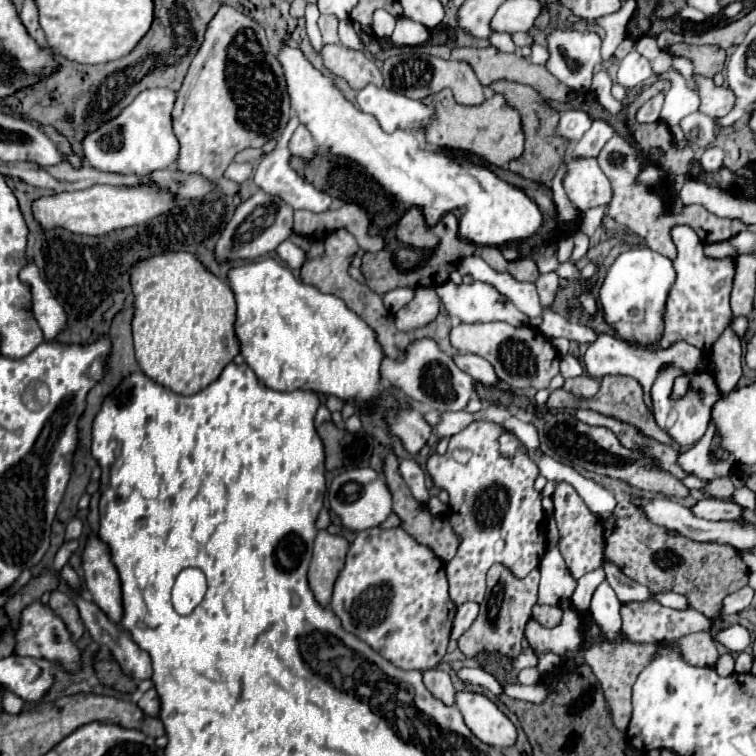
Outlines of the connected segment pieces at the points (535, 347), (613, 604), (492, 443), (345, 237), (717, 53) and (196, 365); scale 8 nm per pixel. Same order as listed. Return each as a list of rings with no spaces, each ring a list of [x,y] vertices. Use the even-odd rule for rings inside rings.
[[[486,322],[486,324],[458,324],[450,332],[450,342],[462,354],[478,354],[486,358],[500,380],[508,382],[512,388],[548,388],[550,380],[558,374],[560,354],[556,348],[540,334],[540,330],[530,326],[514,328],[508,322]]]
[[[602,582],[592,596],[590,614],[596,622],[596,626],[600,628],[600,638],[606,642],[614,642],[620,634],[620,626],[622,626],[620,606],[622,606],[622,602],[616,598],[610,584]]]
[[[488,420],[472,422],[472,424],[468,424],[464,430],[460,430],[458,434],[454,434],[454,436],[450,438],[450,444],[448,444],[446,454],[440,456],[438,452],[434,452],[434,454],[430,454],[428,460],[426,460],[426,470],[428,470],[430,478],[432,478],[432,484],[434,484],[436,488],[440,488],[440,490],[446,490],[446,492],[450,494],[450,518],[448,518],[448,520],[450,520],[450,524],[452,524],[452,530],[460,536],[458,552],[456,552],[456,556],[446,564],[448,570],[445,570],[447,580],[450,582],[450,598],[452,598],[452,602],[454,602],[456,606],[460,606],[460,604],[464,604],[464,602],[478,602],[478,604],[480,604],[480,602],[484,600],[484,594],[486,594],[486,572],[488,572],[488,568],[490,568],[492,564],[500,562],[500,564],[508,566],[514,576],[524,578],[532,568],[536,568],[536,566],[540,564],[540,558],[542,558],[544,552],[546,552],[546,516],[544,516],[544,510],[542,510],[542,506],[540,506],[542,494],[534,490],[534,480],[536,480],[536,476],[538,476],[538,466],[528,458],[528,454],[514,454],[514,458],[502,456],[500,450],[498,450],[498,434],[502,434],[502,430],[506,430],[506,428],[504,428],[502,424],[496,424],[496,422],[488,422]],[[454,450],[472,450],[472,456],[470,456],[466,462],[458,462],[458,460],[454,458]]]
[[[334,230],[330,234],[326,234],[326,238],[322,238],[322,244],[324,244],[324,254],[318,256],[318,258],[306,258],[306,262],[302,264],[300,268],[300,278],[306,282],[306,284],[312,284],[316,286],[318,290],[322,292],[328,292],[328,294],[334,294],[338,298],[342,298],[346,302],[346,306],[356,312],[374,332],[376,332],[376,340],[378,344],[382,346],[382,352],[390,358],[402,358],[404,356],[404,348],[408,346],[408,334],[406,332],[400,332],[396,330],[394,326],[394,316],[386,310],[386,306],[382,304],[382,296],[380,294],[374,294],[368,286],[364,284],[358,284],[350,274],[348,274],[348,268],[350,268],[350,262],[354,258],[354,254],[358,252],[358,244],[356,244],[356,238],[348,232],[348,230]]]
[[[674,44],[670,50],[674,56],[686,56],[694,62],[694,70],[700,76],[714,78],[714,74],[722,72],[726,50],[718,46],[690,46],[690,44]]]
[[[166,250],[166,254],[156,254],[152,258],[134,262],[134,270],[130,270],[130,288],[134,294],[132,336],[136,360],[140,370],[154,382],[170,388],[176,394],[196,394],[198,390],[214,382],[220,376],[222,368],[240,352],[238,338],[234,336],[234,294],[230,286],[208,272],[204,264],[194,258],[194,254],[170,254],[170,250]]]

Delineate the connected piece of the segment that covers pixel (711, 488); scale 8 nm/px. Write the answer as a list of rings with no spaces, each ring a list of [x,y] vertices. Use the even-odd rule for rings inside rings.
[[[714,478],[708,482],[708,486],[704,488],[704,492],[708,492],[710,496],[716,498],[724,498],[724,496],[732,496],[734,492],[734,484],[730,478]]]

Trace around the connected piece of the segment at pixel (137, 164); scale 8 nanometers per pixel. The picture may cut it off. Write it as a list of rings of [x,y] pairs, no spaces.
[[[150,88],[122,110],[118,118],[102,124],[84,138],[84,156],[90,166],[104,172],[144,176],[154,170],[170,168],[178,160],[178,138],[172,132],[172,108],[176,94],[168,88]]]

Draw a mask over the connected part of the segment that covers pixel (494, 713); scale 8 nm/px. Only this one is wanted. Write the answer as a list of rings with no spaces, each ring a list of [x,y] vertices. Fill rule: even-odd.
[[[458,692],[456,708],[462,712],[464,722],[472,734],[484,744],[496,748],[510,748],[516,744],[514,724],[486,696]]]

